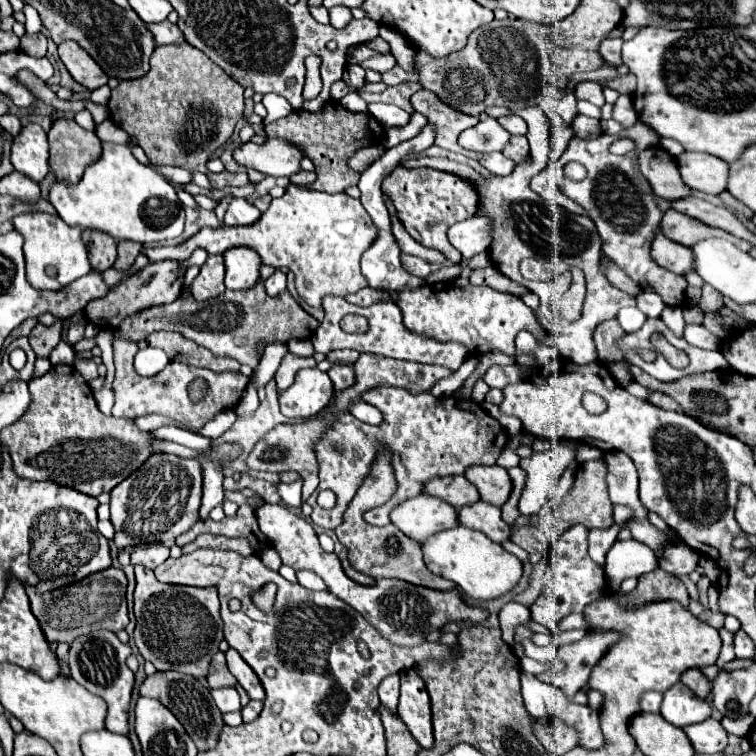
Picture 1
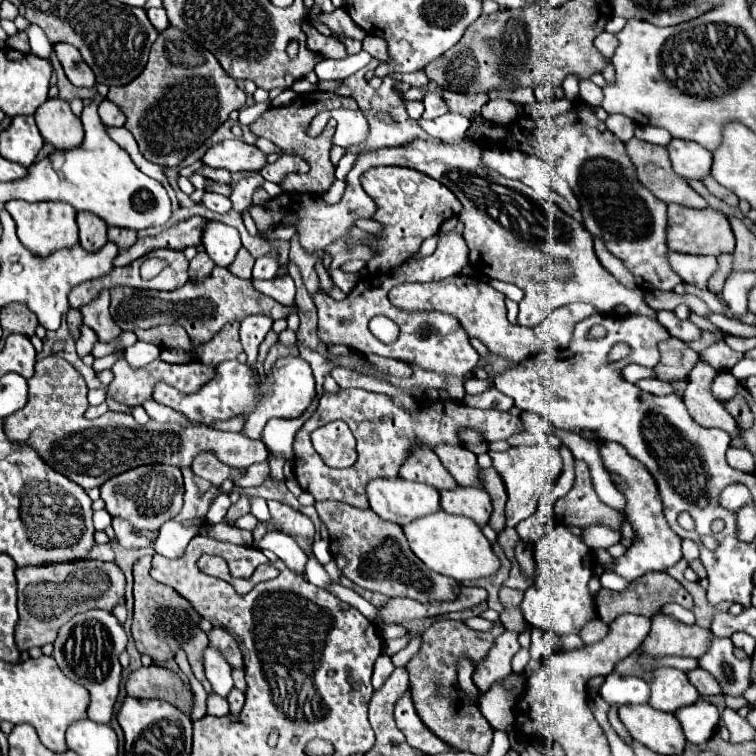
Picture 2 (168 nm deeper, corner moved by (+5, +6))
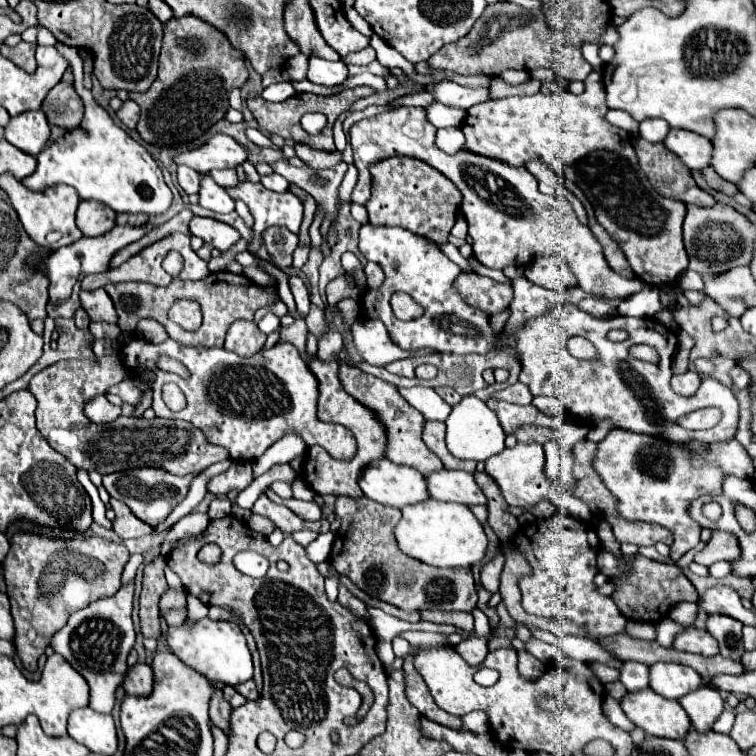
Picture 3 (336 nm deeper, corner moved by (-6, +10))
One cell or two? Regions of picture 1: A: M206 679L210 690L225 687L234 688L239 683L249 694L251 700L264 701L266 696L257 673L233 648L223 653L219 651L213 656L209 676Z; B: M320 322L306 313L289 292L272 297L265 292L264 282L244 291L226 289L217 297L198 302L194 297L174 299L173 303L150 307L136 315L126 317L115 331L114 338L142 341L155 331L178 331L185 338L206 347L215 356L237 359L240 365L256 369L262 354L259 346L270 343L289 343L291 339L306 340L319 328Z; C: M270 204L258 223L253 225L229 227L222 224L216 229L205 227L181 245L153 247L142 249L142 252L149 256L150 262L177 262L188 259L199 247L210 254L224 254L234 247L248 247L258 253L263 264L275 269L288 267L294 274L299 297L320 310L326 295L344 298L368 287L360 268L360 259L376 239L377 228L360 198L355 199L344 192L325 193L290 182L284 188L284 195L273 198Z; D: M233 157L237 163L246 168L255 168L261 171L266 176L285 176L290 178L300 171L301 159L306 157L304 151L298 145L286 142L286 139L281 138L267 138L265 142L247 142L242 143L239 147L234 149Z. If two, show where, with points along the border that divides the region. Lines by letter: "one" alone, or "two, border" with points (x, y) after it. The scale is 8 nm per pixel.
A: two, border (225, 652), (226, 667), (238, 682)
B: one
C: one
D: one

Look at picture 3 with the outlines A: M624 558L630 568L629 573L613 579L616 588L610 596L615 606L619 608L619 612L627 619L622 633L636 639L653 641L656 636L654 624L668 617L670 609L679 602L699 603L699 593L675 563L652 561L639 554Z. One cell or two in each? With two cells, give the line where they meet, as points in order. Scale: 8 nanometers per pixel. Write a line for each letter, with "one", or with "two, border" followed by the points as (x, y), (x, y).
A: two, border (627, 620), (641, 621), (654, 623)

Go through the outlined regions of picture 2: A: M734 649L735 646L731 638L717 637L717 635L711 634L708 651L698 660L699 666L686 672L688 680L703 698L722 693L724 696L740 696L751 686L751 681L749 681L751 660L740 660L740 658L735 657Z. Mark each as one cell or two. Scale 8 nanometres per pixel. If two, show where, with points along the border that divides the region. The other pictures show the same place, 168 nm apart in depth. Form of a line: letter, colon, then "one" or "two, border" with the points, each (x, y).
A: two, border (698, 666), (704, 668), (716, 680), (722, 692)

